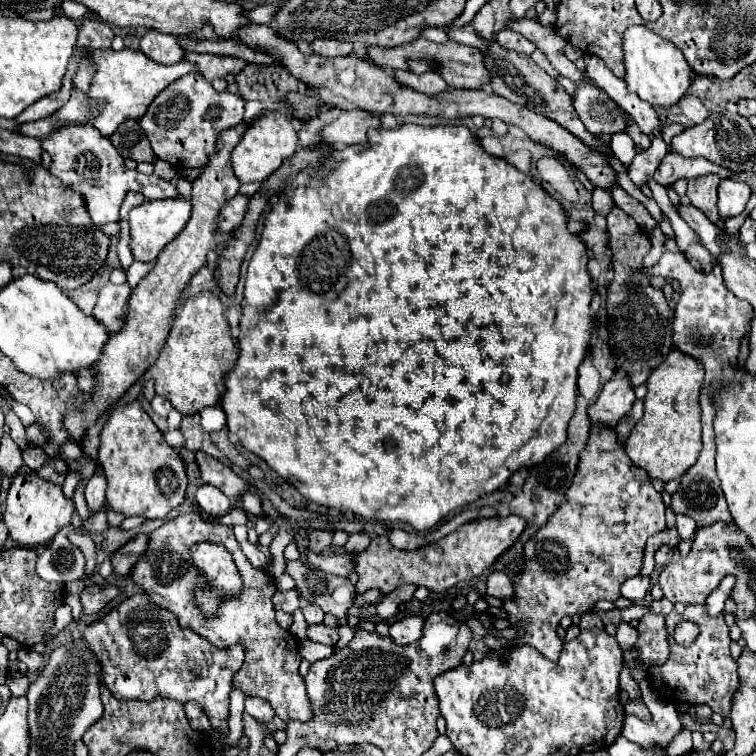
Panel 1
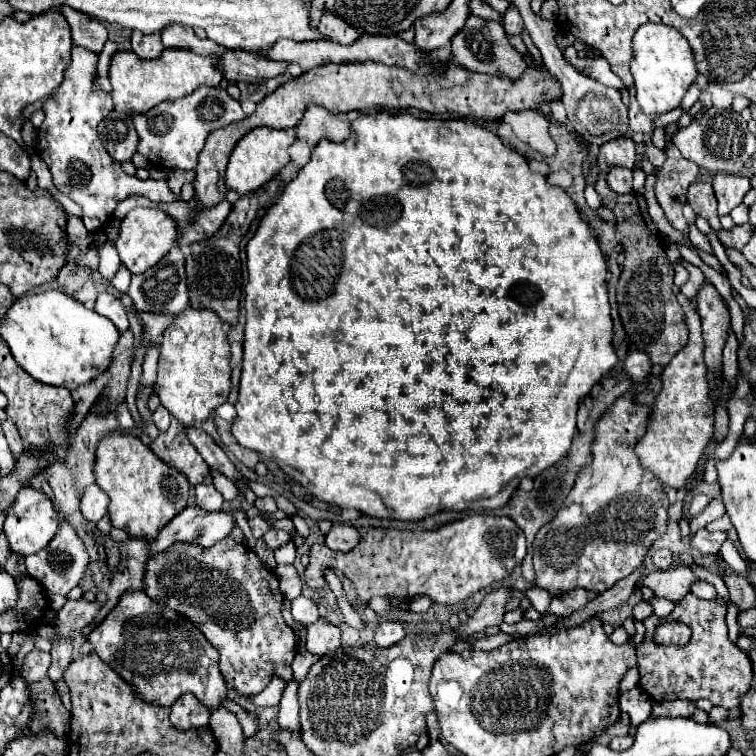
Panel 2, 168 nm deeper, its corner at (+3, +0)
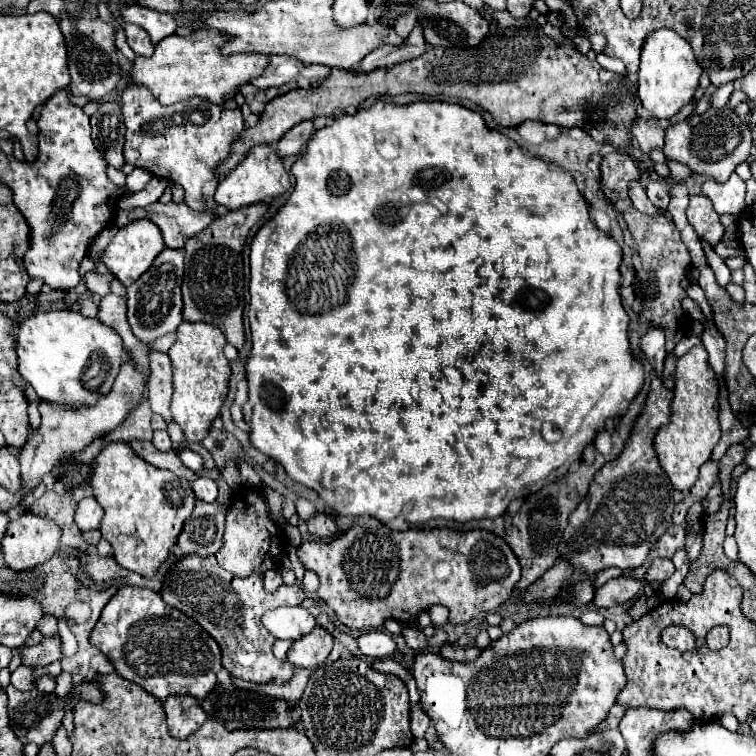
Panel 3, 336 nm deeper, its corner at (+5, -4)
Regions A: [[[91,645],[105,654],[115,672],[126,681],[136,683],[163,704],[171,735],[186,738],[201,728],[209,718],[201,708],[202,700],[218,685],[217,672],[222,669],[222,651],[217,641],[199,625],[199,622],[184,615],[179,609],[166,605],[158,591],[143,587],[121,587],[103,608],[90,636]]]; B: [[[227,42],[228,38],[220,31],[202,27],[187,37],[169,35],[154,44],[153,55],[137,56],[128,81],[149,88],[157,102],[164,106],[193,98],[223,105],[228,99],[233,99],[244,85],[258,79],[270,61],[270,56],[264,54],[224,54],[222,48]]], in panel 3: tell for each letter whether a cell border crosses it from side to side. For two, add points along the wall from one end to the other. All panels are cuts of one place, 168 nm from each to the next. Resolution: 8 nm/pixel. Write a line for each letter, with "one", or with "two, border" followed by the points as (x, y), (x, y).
A: two, border (161, 701), (170, 694), (188, 694), (199, 702)
B: one

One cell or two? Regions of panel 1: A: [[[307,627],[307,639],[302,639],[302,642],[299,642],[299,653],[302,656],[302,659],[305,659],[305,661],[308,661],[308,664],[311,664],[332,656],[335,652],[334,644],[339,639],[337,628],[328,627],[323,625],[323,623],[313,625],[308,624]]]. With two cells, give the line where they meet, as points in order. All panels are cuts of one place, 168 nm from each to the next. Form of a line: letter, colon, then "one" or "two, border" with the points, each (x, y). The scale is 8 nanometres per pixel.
A: two, border (307, 639), (320, 642), (333, 645)

